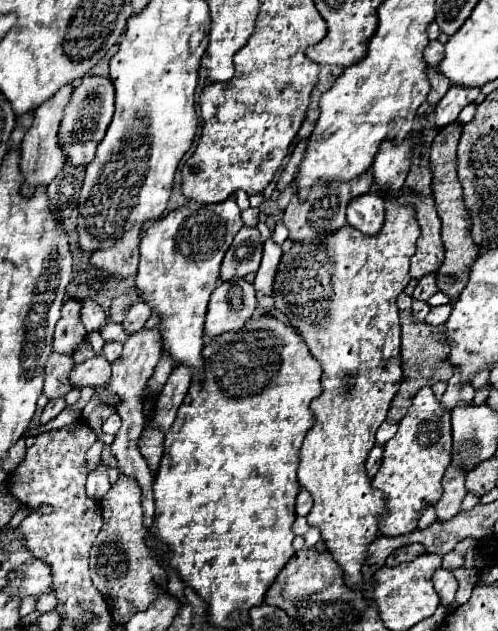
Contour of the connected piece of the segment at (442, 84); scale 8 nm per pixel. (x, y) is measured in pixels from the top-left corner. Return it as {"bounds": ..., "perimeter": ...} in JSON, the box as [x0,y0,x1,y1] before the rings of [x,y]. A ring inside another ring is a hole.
{"bounds":[428,68,450,104],"perimeter":[[[428,68],[428,78],[430,78],[430,94],[428,94],[428,102],[430,104],[436,104],[440,102],[440,98],[444,98],[444,94],[450,90],[450,84],[448,84],[448,78],[444,78],[440,72],[436,72],[434,68]]]}

